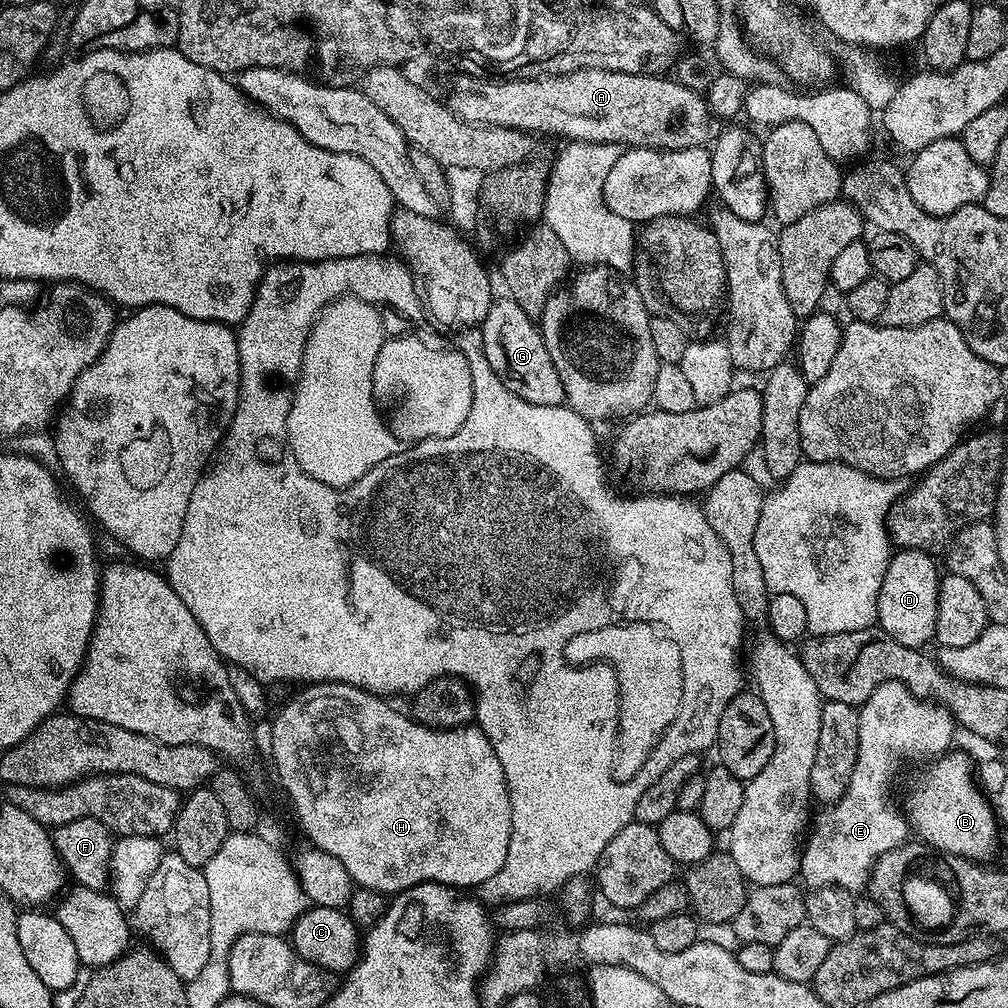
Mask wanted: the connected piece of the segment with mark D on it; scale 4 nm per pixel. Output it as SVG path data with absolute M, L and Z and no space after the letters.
M901 548L891 553L886 574L878 594L876 618L878 626L894 642L902 642L907 648L923 649L924 644L932 644L938 622L938 590L941 573L936 572L936 564L927 552L913 548Z

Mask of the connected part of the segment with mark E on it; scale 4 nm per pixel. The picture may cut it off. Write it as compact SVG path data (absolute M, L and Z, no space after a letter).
M891 680L877 684L874 694L870 694L866 703L859 705L858 711L858 754L854 770L850 774L850 782L839 800L829 807L832 809L822 813L817 820L815 817L814 827L811 829L812 837L810 832L800 852L798 876L805 885L808 883L808 888L812 890L843 888L846 892L856 894L867 889L868 879L872 877L872 868L878 860L890 850L900 847L910 836L909 817L900 813L900 808L892 797L892 783L895 782L900 767L907 760L935 761L953 747L954 721L951 714L935 702L925 702L910 694L901 683Z

